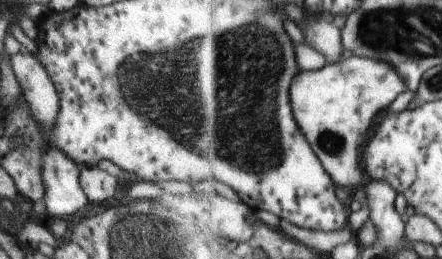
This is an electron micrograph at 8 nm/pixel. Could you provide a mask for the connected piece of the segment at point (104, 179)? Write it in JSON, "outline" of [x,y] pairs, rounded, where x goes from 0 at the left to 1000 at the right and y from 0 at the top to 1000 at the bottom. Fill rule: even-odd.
{"outline":[[[217,641],[181,653],[179,718],[197,776],[231,784],[258,753],[269,710],[262,687]]]}

